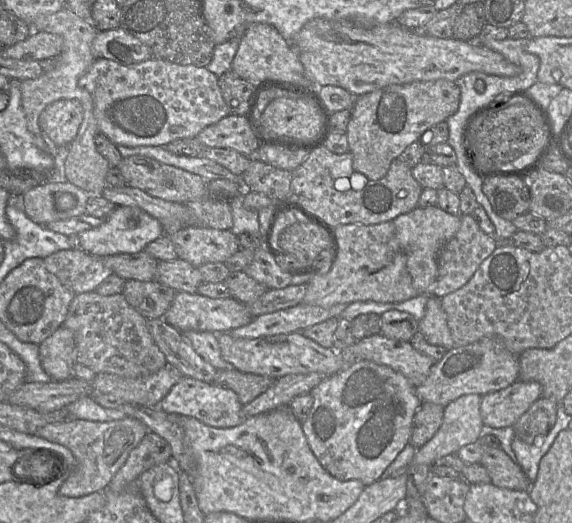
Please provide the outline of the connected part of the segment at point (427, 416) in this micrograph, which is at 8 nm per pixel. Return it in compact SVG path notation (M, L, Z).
M430 402L422 403L412 421L409 444L419 449L436 434L443 421L444 408Z

